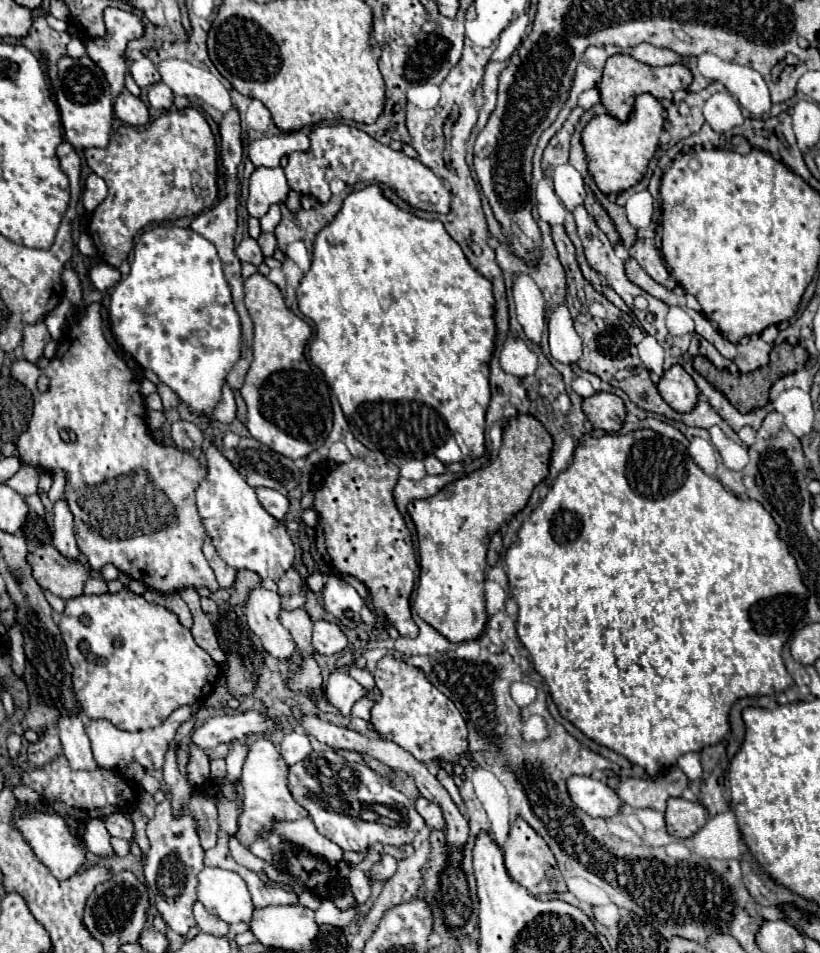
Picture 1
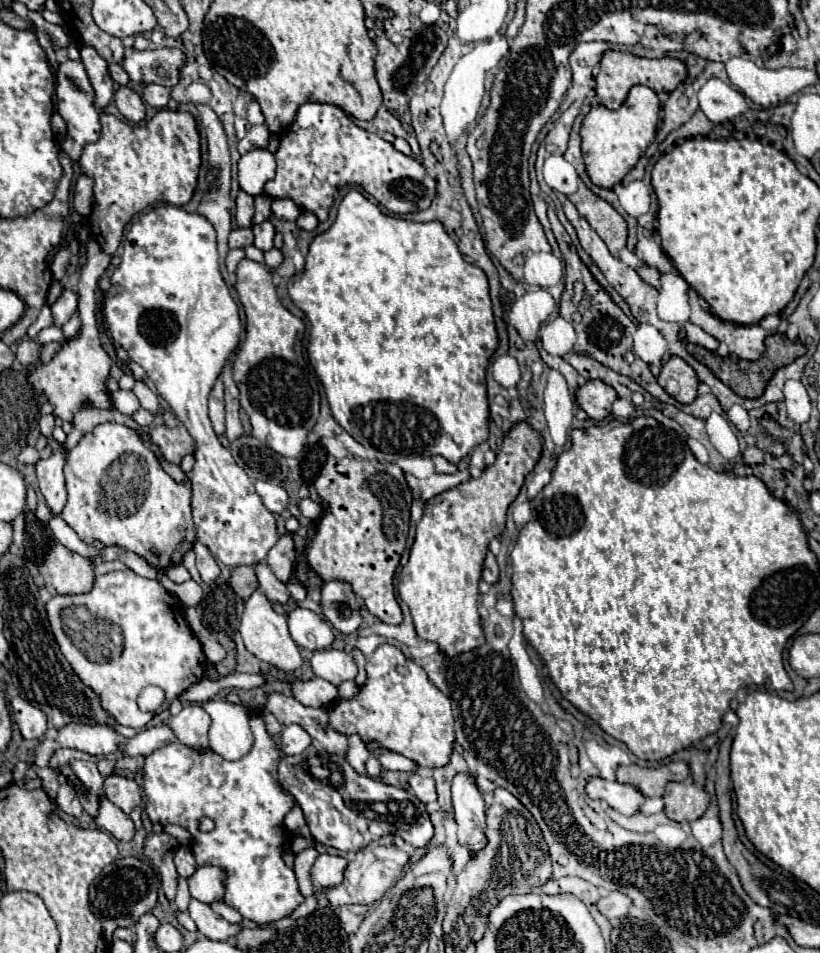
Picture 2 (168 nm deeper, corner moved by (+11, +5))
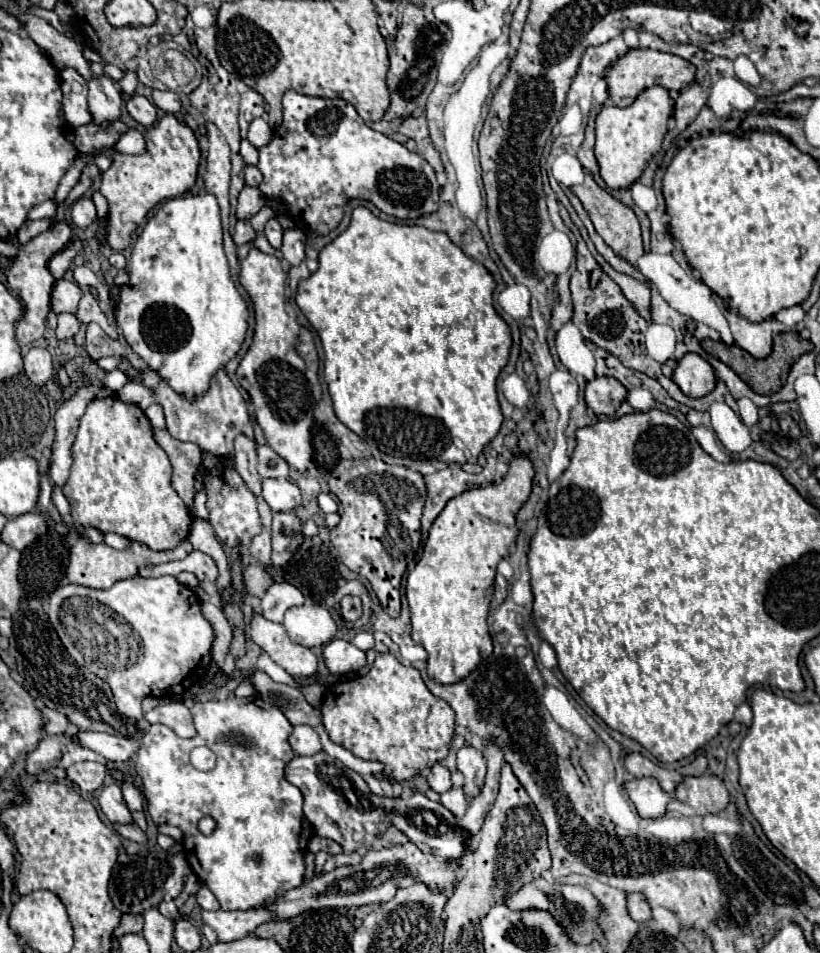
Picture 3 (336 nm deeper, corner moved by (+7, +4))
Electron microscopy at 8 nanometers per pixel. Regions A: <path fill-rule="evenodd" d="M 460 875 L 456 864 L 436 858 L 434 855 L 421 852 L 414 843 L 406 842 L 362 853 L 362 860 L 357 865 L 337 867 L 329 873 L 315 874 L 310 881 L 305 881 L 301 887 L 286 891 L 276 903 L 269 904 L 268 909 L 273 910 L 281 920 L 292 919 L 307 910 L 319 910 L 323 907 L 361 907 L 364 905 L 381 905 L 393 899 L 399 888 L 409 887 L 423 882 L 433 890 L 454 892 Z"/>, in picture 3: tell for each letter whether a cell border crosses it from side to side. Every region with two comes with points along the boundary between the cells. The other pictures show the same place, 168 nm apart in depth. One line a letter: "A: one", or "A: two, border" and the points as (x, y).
A: one

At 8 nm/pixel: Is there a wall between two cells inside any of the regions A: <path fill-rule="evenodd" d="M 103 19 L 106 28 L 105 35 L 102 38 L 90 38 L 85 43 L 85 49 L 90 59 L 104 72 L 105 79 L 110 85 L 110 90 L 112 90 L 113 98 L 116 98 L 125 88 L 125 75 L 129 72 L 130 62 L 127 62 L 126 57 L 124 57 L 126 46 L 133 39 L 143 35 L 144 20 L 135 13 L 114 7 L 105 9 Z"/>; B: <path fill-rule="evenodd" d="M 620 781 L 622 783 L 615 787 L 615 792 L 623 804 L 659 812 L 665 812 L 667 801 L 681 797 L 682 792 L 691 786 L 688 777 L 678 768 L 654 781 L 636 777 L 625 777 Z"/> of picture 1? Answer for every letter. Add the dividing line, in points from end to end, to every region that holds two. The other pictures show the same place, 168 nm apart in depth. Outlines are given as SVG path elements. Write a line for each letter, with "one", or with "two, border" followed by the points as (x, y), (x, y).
A: one
B: one

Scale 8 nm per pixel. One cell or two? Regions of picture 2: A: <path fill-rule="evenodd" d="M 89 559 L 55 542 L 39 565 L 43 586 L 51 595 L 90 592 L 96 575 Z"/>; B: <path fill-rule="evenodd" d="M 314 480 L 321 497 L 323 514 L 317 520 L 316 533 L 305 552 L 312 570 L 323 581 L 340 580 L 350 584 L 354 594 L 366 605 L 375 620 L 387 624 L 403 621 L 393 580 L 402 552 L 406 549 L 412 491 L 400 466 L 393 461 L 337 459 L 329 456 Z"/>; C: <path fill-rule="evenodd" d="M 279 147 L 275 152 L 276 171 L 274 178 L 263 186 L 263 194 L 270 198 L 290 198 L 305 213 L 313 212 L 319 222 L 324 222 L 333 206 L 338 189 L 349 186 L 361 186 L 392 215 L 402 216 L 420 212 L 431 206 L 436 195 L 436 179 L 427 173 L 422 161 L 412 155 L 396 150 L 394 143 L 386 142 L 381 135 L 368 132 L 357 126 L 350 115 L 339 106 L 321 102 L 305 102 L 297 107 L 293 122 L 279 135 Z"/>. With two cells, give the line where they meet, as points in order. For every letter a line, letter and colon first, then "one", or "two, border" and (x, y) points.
A: one
B: one
C: one

